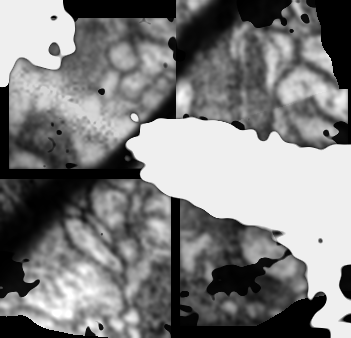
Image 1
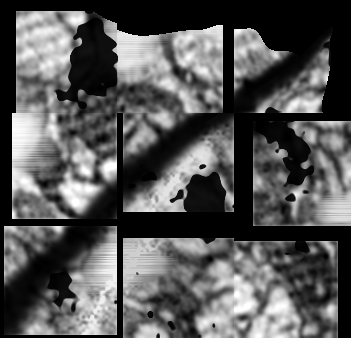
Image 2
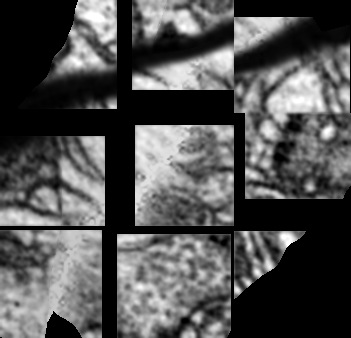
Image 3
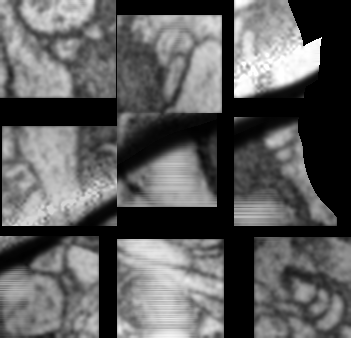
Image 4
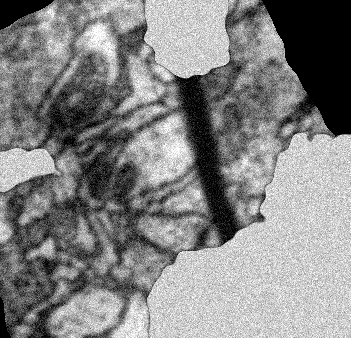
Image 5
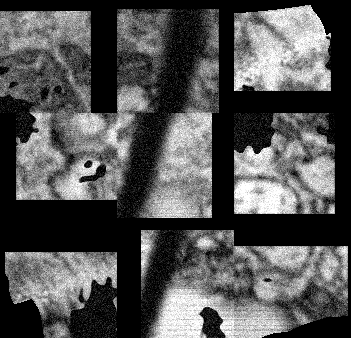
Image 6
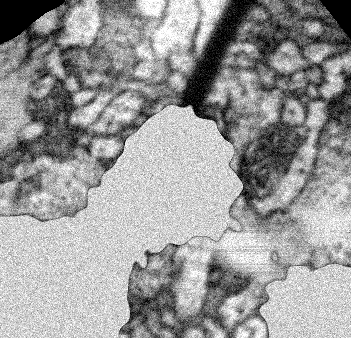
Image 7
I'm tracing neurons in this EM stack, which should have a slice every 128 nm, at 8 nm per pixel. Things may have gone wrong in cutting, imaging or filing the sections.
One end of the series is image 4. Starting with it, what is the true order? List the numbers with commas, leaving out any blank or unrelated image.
4, 1, 2, 5, 6, 3, 7

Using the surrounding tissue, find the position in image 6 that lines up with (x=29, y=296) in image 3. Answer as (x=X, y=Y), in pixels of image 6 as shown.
(x=51, y=183)

